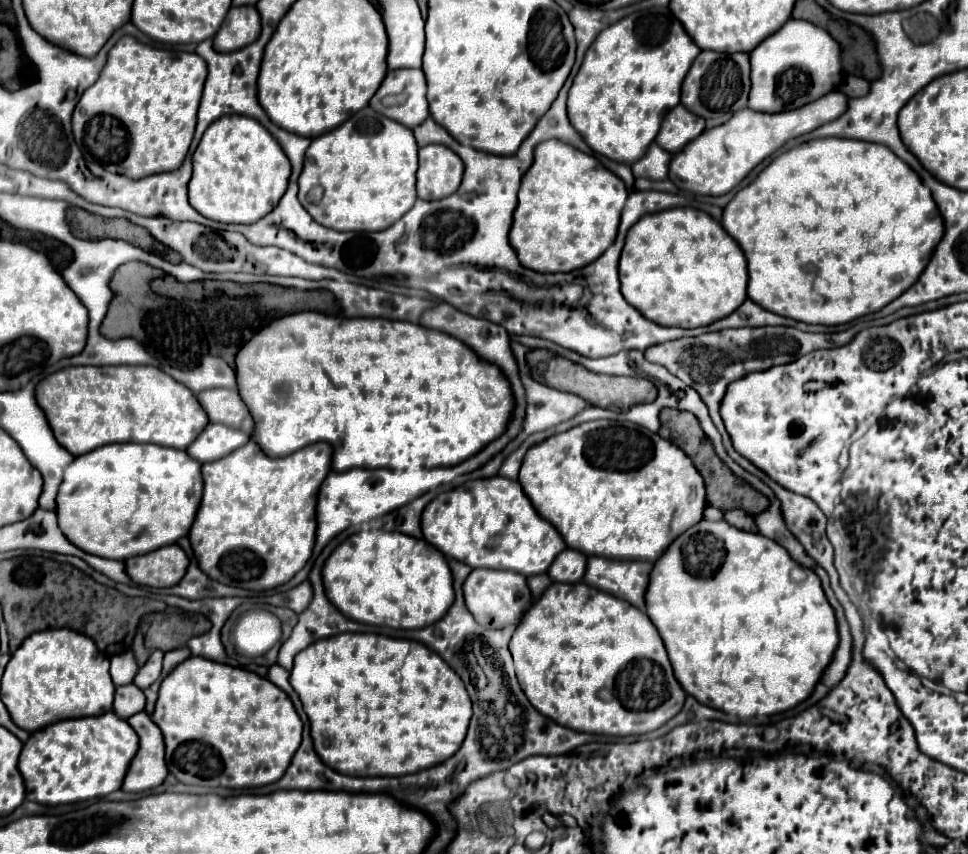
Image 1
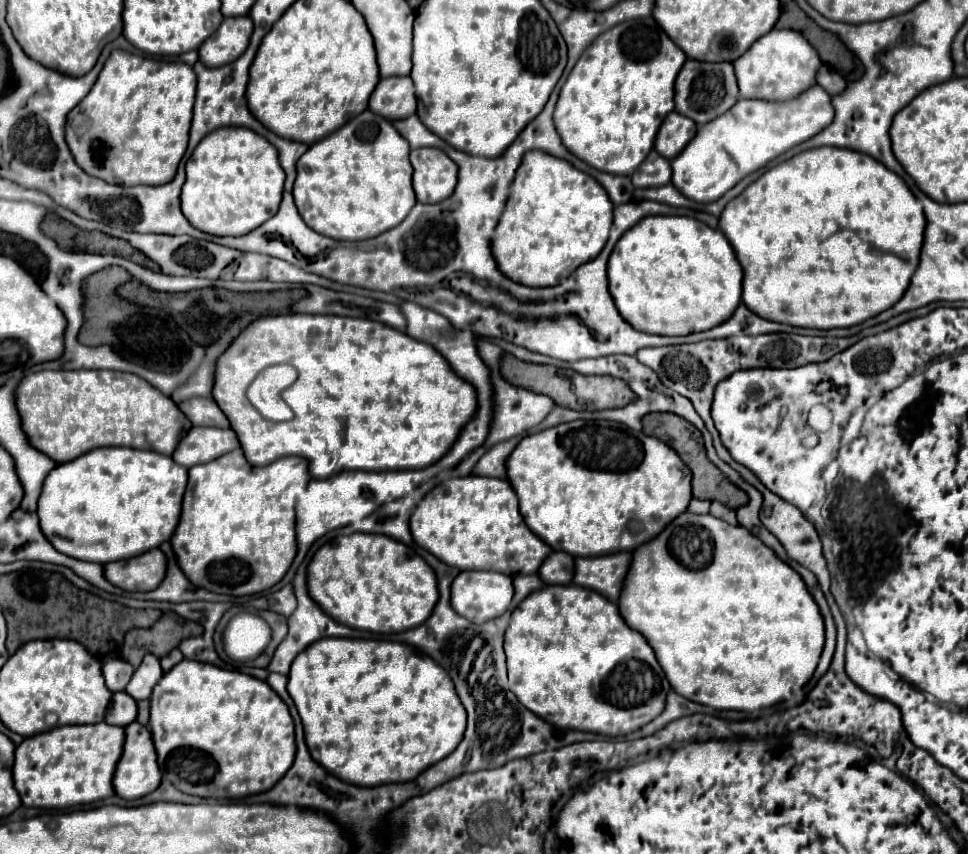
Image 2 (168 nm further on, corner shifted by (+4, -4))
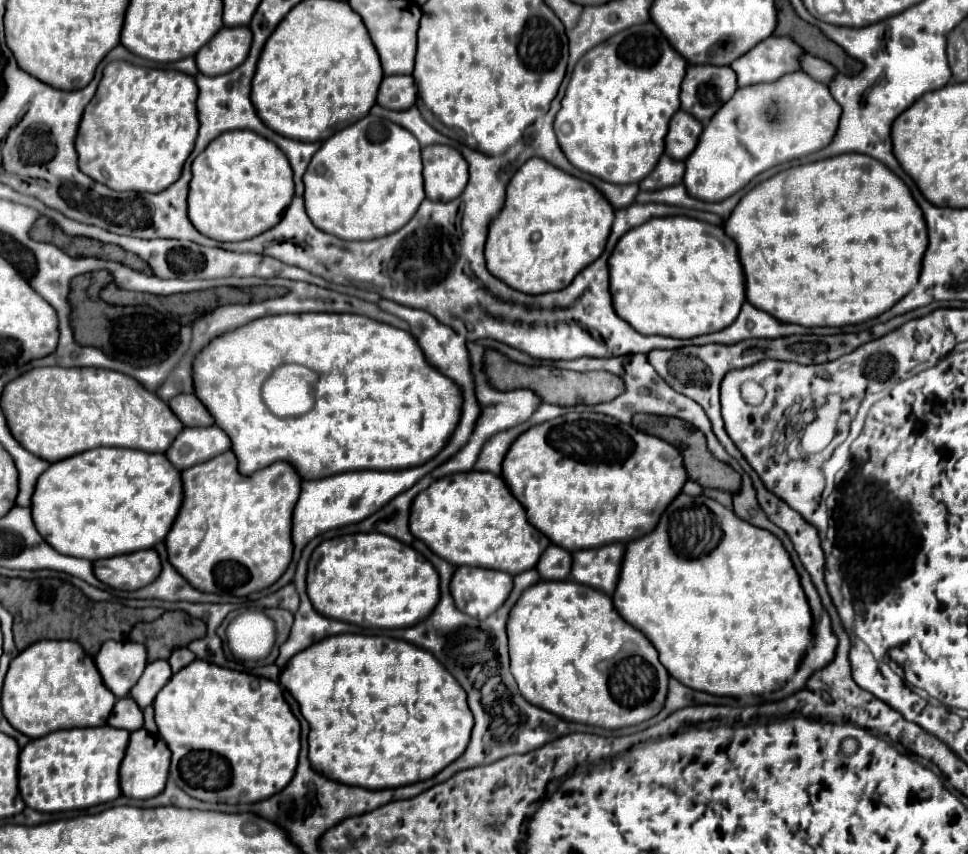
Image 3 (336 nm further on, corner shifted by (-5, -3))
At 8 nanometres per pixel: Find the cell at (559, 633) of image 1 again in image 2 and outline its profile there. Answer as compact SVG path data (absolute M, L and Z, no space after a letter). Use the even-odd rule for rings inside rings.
M568 584L544 586L542 590L532 592L510 616L510 626L504 636L504 652L508 658L510 690L520 704L556 728L602 736L626 736L652 722L666 706L670 684L652 646L638 630L626 624L614 602L608 602L604 596L588 588Z

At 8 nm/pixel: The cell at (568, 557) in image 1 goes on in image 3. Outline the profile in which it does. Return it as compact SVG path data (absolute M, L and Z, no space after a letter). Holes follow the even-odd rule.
M549 545L539 557L535 569L539 571L541 579L565 581L569 579L569 565L571 565L571 553L557 545Z

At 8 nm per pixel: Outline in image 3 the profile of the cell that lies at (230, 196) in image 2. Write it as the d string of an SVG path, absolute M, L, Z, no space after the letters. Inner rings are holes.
M227 131L213 139L193 161L193 179L189 189L189 221L203 235L217 241L253 239L281 221L283 211L293 199L293 171L287 157L265 137L249 131Z

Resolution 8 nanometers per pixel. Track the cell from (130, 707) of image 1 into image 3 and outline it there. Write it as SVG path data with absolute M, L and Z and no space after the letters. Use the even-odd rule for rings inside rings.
M123 697L115 703L113 713L107 719L107 725L115 729L125 729L125 731L137 731L143 727L143 713L139 705L131 697Z

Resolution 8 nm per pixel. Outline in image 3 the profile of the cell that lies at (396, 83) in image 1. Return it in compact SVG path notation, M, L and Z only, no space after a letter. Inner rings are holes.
M391 75L383 77L377 103L385 109L401 111L413 107L417 101L417 89L411 75Z

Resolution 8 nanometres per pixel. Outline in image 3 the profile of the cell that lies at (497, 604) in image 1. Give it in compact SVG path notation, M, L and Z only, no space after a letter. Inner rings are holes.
M463 565L455 569L449 591L459 611L473 619L485 619L505 603L511 587L513 577L505 571Z

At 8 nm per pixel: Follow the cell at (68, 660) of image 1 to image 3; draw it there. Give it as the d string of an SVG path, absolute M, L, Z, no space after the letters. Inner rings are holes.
M37 641L29 645L25 651L21 651L9 665L9 671L5 675L3 685L3 697L1 707L5 719L23 735L29 739L45 737L47 733L59 731L59 729L73 729L73 727L101 727L107 723L109 713L115 705L113 693L105 689L97 667L93 659L81 649L77 641Z

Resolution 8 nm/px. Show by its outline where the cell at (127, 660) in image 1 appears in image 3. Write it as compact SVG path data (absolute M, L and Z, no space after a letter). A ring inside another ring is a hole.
M105 641L93 657L105 687L117 697L125 697L147 667L147 649L133 641Z

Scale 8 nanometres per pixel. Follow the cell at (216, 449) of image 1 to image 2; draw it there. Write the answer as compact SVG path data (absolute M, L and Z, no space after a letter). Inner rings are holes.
M194 426L180 440L180 446L176 448L176 454L172 454L172 458L174 462L180 462L182 466L192 468L196 464L212 462L236 448L240 448L240 442L234 430Z

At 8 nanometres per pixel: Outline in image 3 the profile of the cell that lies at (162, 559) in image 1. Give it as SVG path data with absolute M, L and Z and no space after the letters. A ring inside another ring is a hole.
M133 551L127 555L117 555L101 561L93 561L95 577L121 591L135 591L157 579L161 573L161 561L157 551Z

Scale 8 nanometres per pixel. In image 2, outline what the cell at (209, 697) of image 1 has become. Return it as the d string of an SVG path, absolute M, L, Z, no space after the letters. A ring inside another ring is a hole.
M184 658L158 680L150 702L150 730L160 772L186 794L202 798L258 794L270 790L294 762L290 710L258 678Z

